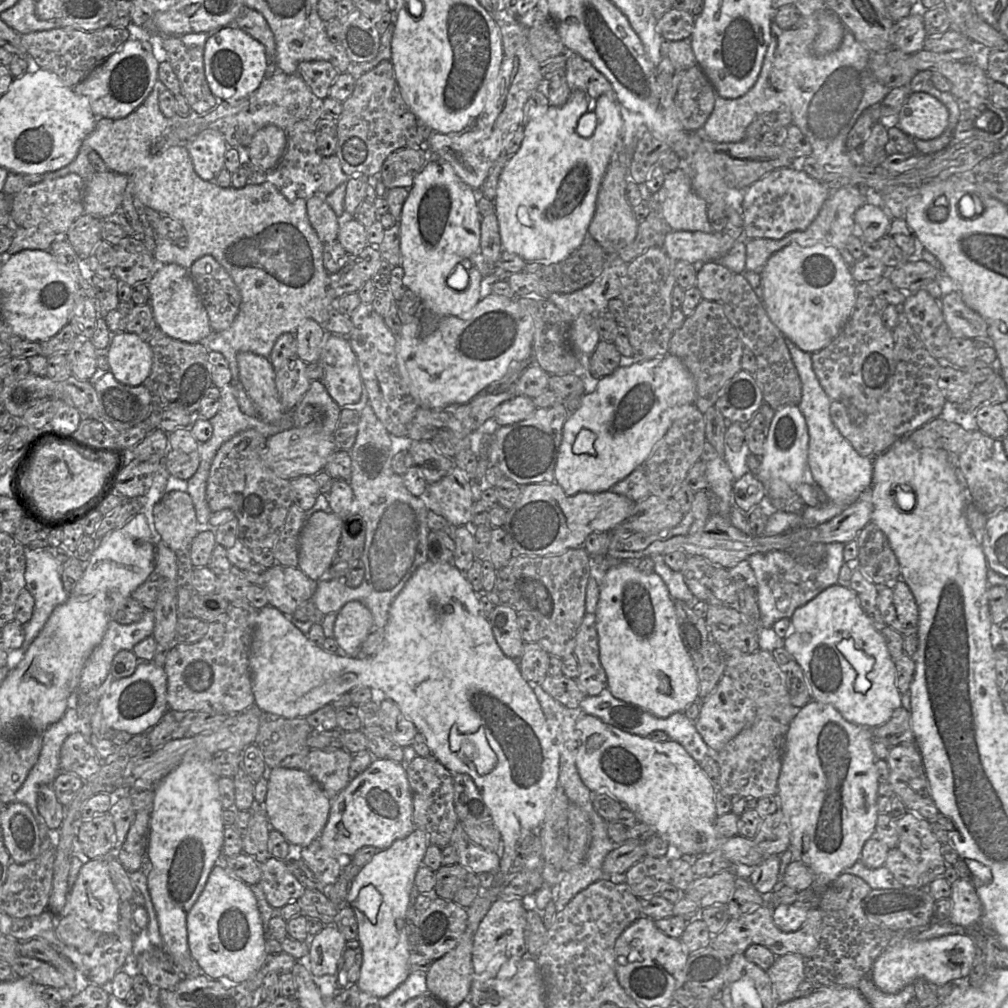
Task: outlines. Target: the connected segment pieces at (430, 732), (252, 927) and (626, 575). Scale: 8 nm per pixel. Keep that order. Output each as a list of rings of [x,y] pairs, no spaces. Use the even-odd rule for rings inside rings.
[[[430,560],[418,567],[391,604],[388,622],[384,627],[384,639],[382,644],[374,655],[368,657],[349,657],[343,653],[332,654],[325,651],[321,646],[316,645],[307,635],[296,628],[296,626],[288,619],[288,615],[284,615],[277,608],[267,605],[258,610],[250,645],[249,665],[252,691],[255,699],[254,704],[262,712],[268,715],[289,719],[306,718],[311,713],[330,704],[339,696],[346,692],[350,692],[354,688],[370,688],[372,692],[371,701],[377,702],[378,704],[385,698],[396,703],[403,715],[415,725],[417,732],[424,736],[431,751],[431,755],[452,774],[468,774],[480,791],[484,803],[490,811],[490,818],[500,832],[500,844],[495,852],[500,858],[500,863],[499,868],[495,873],[495,882],[498,883],[498,887],[501,887],[513,866],[517,845],[529,833],[537,832],[546,817],[558,787],[560,753],[557,746],[552,741],[545,715],[533,691],[533,685],[523,677],[518,661],[505,656],[497,644],[491,625],[483,614],[478,595],[467,580],[465,573],[461,572],[454,564],[434,563]],[[453,725],[456,725],[459,732],[462,733],[461,746],[456,752],[452,751],[449,746],[449,733]]]
[[[221,862],[211,870],[204,889],[187,914],[187,938],[191,955],[203,973],[214,980],[220,977],[228,978],[228,984],[223,984],[226,986],[249,980],[261,969],[267,956],[257,899],[250,886],[231,875]]]
[[[629,562],[611,567],[599,587],[595,616],[600,662],[607,675],[607,689],[613,697],[640,706],[659,718],[684,712],[688,705],[699,701],[697,669],[682,642],[674,600],[658,574],[645,574]]]

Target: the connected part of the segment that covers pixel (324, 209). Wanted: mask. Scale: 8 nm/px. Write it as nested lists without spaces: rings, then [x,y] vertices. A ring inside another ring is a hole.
[[[315,194],[307,201],[307,213],[312,227],[323,243],[337,240],[340,218],[326,202],[325,196]]]

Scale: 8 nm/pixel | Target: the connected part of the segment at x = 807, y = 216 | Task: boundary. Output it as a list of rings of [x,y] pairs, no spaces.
[[[800,167],[781,168],[768,173],[743,192],[743,239],[780,240],[790,233],[805,230],[817,217],[830,195],[828,188]]]

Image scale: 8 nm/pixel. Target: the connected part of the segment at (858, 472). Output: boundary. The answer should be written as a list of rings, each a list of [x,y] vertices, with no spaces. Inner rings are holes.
[[[785,338],[785,340],[802,384],[802,398],[798,407],[808,426],[808,479],[814,485],[818,485],[830,501],[848,507],[863,491],[870,488],[873,459],[861,456],[834,425],[830,415],[832,400],[824,391],[814,372],[812,354],[802,351],[790,339]]]

